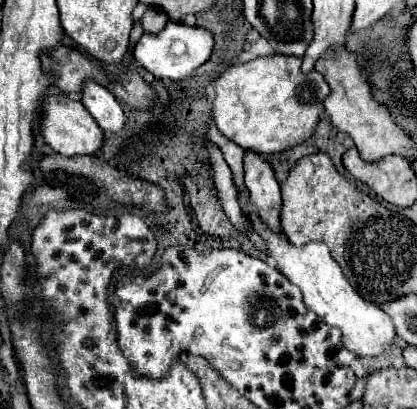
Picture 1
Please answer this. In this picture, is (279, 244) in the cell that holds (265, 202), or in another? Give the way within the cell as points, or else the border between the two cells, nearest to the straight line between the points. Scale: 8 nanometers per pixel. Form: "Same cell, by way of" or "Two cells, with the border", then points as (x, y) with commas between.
Two cells, with the border (247, 189), (249, 190), (252, 202), (256, 205), (256, 208), (258, 209), (260, 218), (272, 230), (282, 233)

